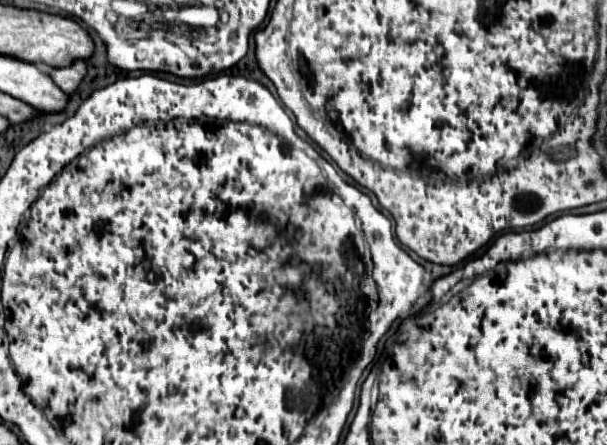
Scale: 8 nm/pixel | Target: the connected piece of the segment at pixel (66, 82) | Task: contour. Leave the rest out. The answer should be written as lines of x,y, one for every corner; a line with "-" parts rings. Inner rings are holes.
78,60
68,68
54,68
50,72
50,76
54,78
54,82
66,92
66,94
74,94
76,88
80,86
82,78
86,76
86,62

